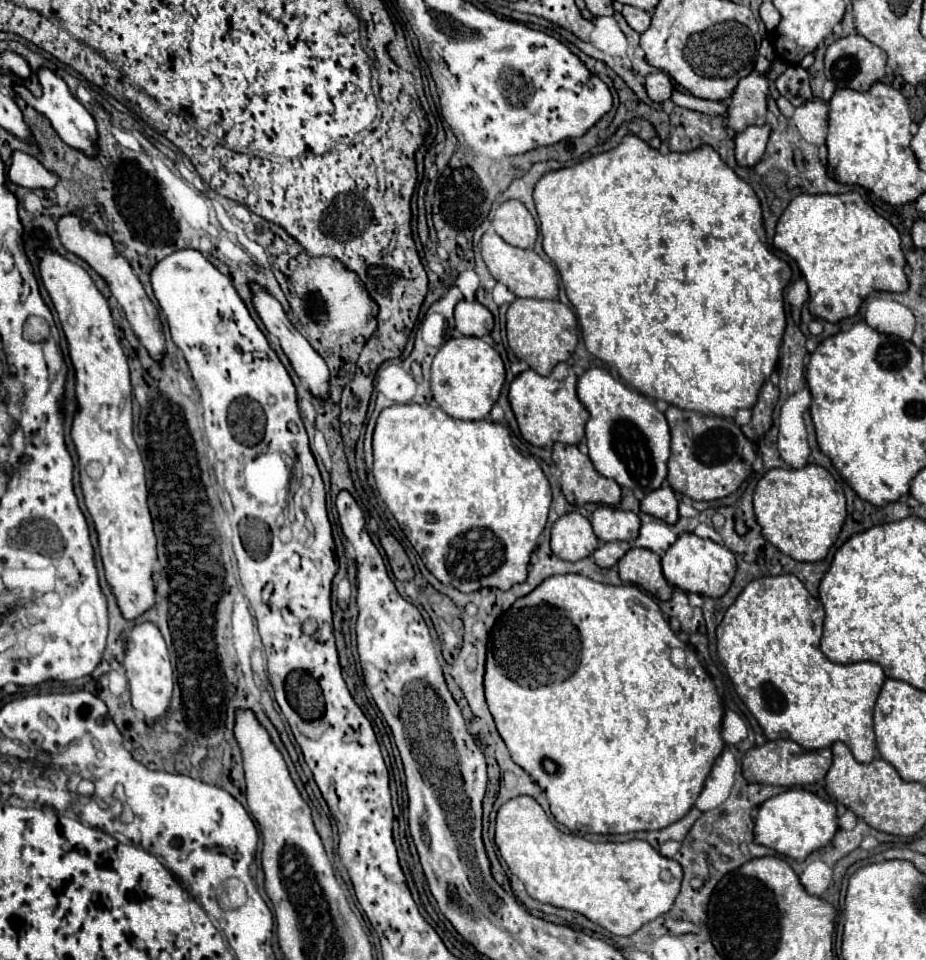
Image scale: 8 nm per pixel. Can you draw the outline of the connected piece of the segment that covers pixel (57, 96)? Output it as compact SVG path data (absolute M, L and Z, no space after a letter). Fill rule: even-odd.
M40 67L36 71L36 77L38 77L44 93L42 93L40 99L34 99L30 105L36 107L40 113L44 113L50 119L52 127L56 129L56 133L60 135L60 139L66 145L76 147L76 149L84 149L84 153L96 153L96 145L94 145L94 141L96 141L96 123L94 123L92 115L74 99L68 85L64 83L64 79L60 79L56 73L52 73L46 67Z

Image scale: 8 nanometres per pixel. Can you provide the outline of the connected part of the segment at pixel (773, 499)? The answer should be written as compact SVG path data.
M806 465L802 469L770 469L758 481L754 491L754 511L756 519L762 525L764 537L772 541L782 553L788 553L796 561L822 561L828 555L828 549L836 541L842 523L846 519L846 499L842 487L836 483L830 471L820 465Z

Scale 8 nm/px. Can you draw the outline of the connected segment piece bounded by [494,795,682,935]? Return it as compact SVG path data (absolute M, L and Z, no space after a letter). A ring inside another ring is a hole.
M528 795L506 801L496 815L496 845L506 861L508 869L524 883L528 895L540 903L570 909L582 913L590 921L598 923L614 935L632 935L644 923L670 911L682 881L682 867L668 857L662 857L644 840L632 839L626 842L596 842L567 830L562 833L555 823L548 819L546 811L536 799Z

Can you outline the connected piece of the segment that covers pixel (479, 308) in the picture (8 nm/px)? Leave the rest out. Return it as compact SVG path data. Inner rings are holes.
M460 301L454 309L454 317L456 317L456 329L462 335L484 337L494 327L492 313L478 301Z

